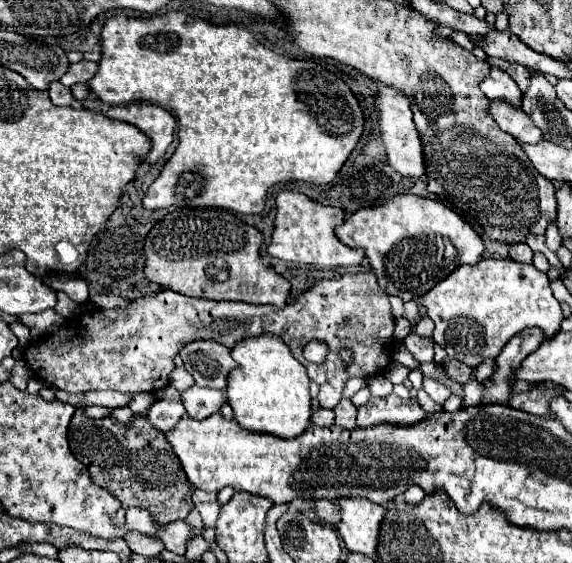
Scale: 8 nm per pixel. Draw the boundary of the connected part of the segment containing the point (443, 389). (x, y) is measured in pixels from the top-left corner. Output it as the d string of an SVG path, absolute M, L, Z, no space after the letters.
M424 377L424 391L438 403L442 405L446 399L451 396L450 387L446 387L444 383L432 379L432 377Z

